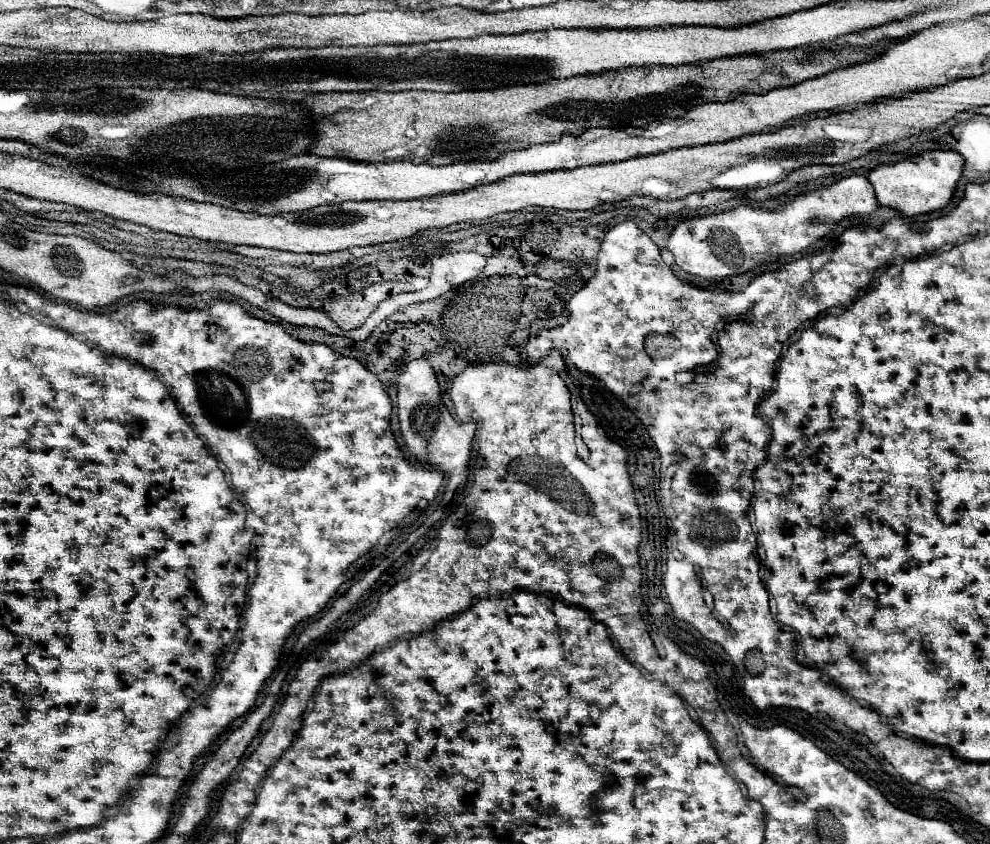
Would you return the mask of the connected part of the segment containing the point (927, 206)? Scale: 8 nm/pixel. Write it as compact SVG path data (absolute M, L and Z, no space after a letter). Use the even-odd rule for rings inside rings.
M924 151L892 165L878 165L868 173L868 181L876 189L876 199L880 205L892 207L912 217L920 213L938 211L948 205L956 183L962 177L962 165L964 159L956 151Z

